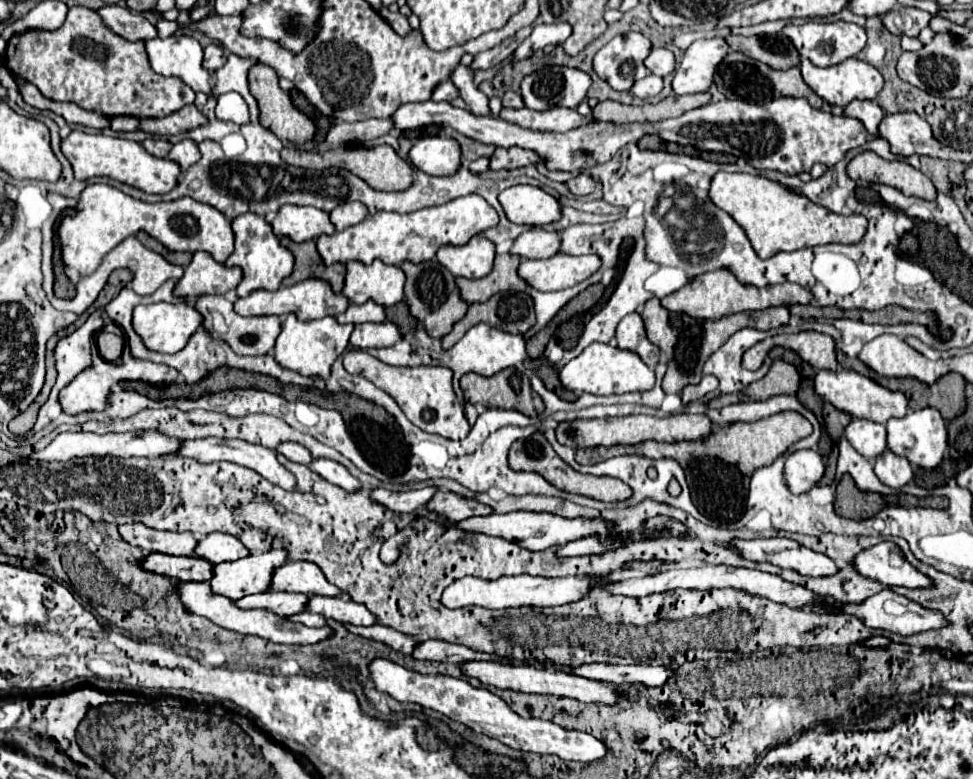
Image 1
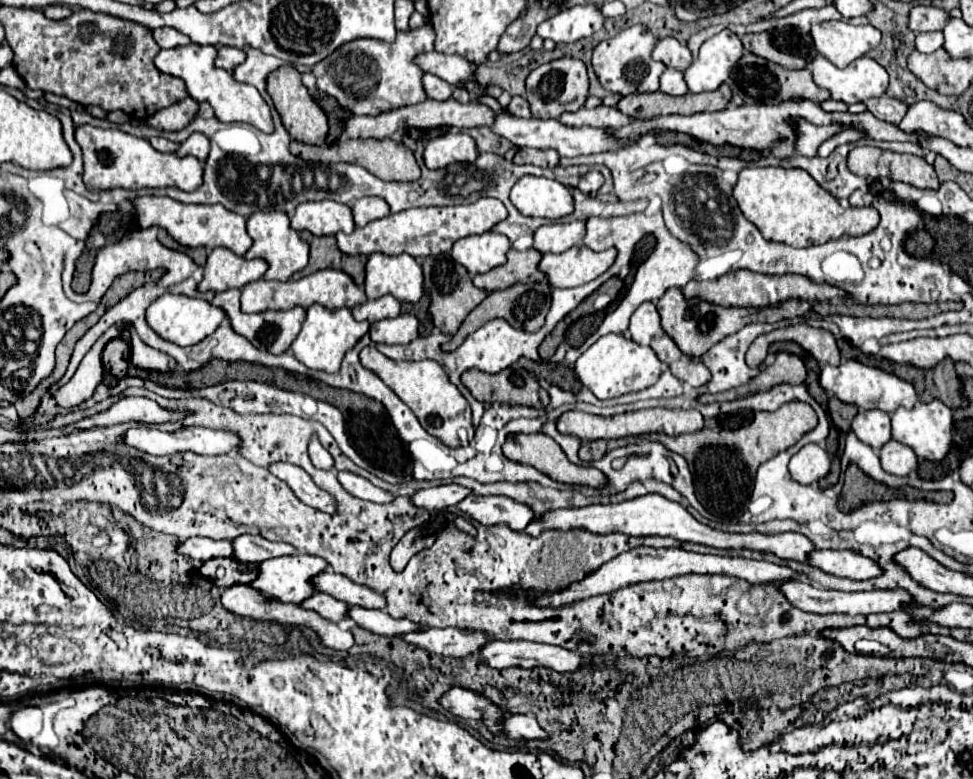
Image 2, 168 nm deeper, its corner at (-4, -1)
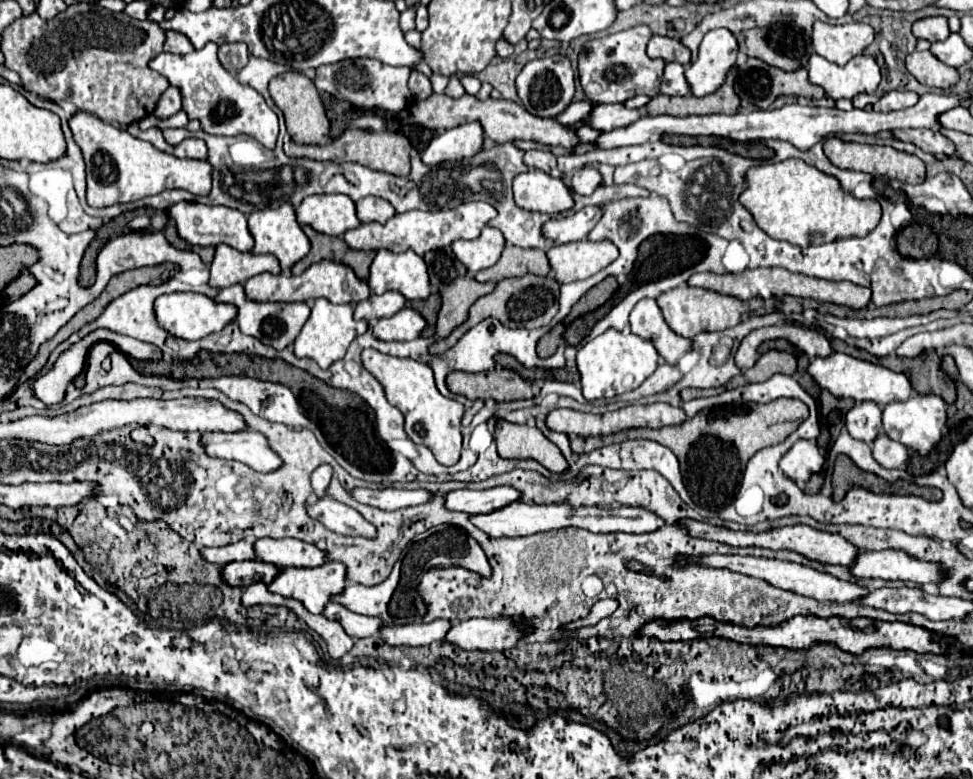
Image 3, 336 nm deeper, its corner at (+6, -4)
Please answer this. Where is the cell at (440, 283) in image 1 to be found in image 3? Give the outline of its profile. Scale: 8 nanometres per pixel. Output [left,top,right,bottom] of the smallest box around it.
[423,249,495,337]

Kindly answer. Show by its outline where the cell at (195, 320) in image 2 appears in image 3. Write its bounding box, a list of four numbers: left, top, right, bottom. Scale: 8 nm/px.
[155,293,237,339]

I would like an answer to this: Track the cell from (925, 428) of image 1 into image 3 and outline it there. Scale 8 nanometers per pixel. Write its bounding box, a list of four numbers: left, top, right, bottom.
[883,395,947,455]

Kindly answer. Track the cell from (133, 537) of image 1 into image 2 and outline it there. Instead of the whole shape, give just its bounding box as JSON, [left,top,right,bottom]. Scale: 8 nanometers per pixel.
[179,538,233,562]

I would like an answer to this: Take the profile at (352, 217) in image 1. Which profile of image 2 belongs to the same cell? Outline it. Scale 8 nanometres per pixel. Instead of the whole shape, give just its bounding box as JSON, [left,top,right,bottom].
[353,196,391,226]

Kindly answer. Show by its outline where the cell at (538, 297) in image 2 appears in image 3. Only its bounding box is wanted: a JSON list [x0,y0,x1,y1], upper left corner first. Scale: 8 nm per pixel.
[429,273,559,353]

